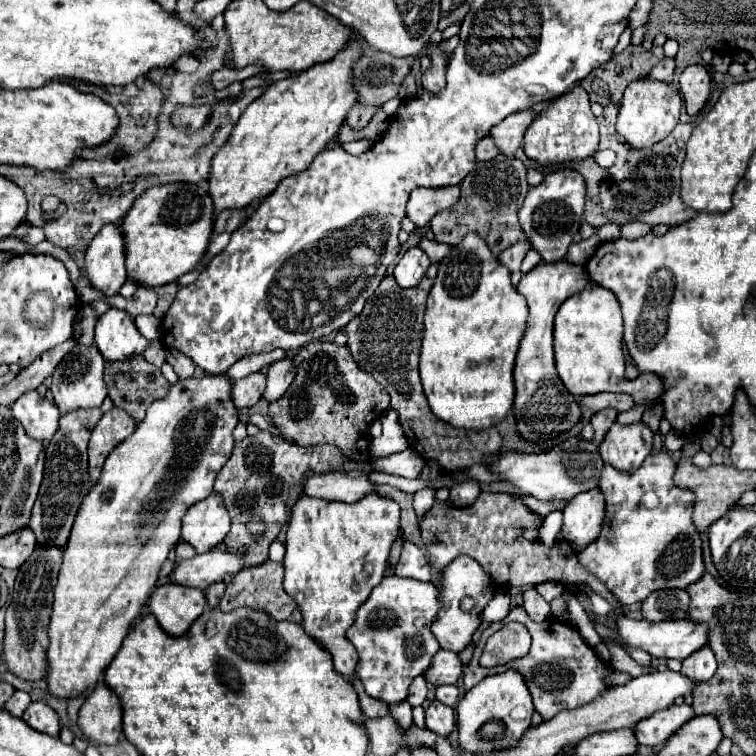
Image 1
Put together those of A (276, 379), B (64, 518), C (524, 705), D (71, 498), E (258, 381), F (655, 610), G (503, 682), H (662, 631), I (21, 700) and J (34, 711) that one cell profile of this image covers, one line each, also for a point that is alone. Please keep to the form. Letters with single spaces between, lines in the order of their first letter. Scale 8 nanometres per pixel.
A
B D
C G
E
F
H
I
J

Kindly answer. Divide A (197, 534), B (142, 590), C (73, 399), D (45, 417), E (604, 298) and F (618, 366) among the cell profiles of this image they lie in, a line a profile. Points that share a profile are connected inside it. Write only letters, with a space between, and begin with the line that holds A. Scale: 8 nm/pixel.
A
B
C
D
E F

